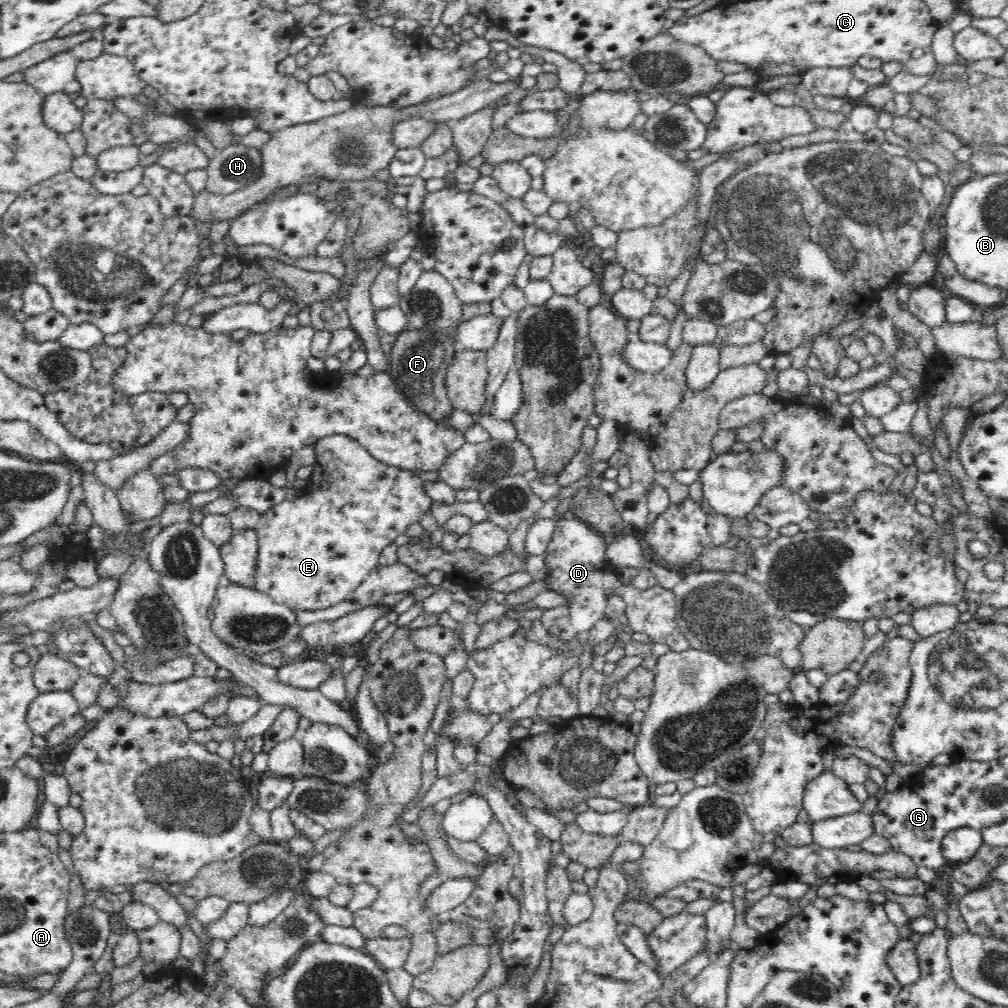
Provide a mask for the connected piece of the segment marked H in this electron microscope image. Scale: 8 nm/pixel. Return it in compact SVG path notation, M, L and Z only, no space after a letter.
M243 144L227 146L208 163L205 189L216 195L232 194L256 182L261 166L261 150Z

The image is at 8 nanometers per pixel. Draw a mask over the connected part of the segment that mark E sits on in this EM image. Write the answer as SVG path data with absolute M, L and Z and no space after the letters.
M333 434L321 438L317 443L315 450L314 470L309 477L309 485L304 488L302 494L292 502L286 499L268 510L266 514L262 515L258 526L255 528L257 532L257 562L256 562L256 578L255 590L264 592L274 599L278 604L285 604L292 610L320 610L323 608L330 608L339 602L342 602L353 590L356 590L362 584L362 581L376 568L380 562L380 552L388 544L392 544L394 539L403 532L413 522L418 522L423 513L431 510L433 500L422 490L423 480L410 473L409 470L404 470L400 467L388 466L386 463L378 461L360 444L358 441L350 438L345 434Z

